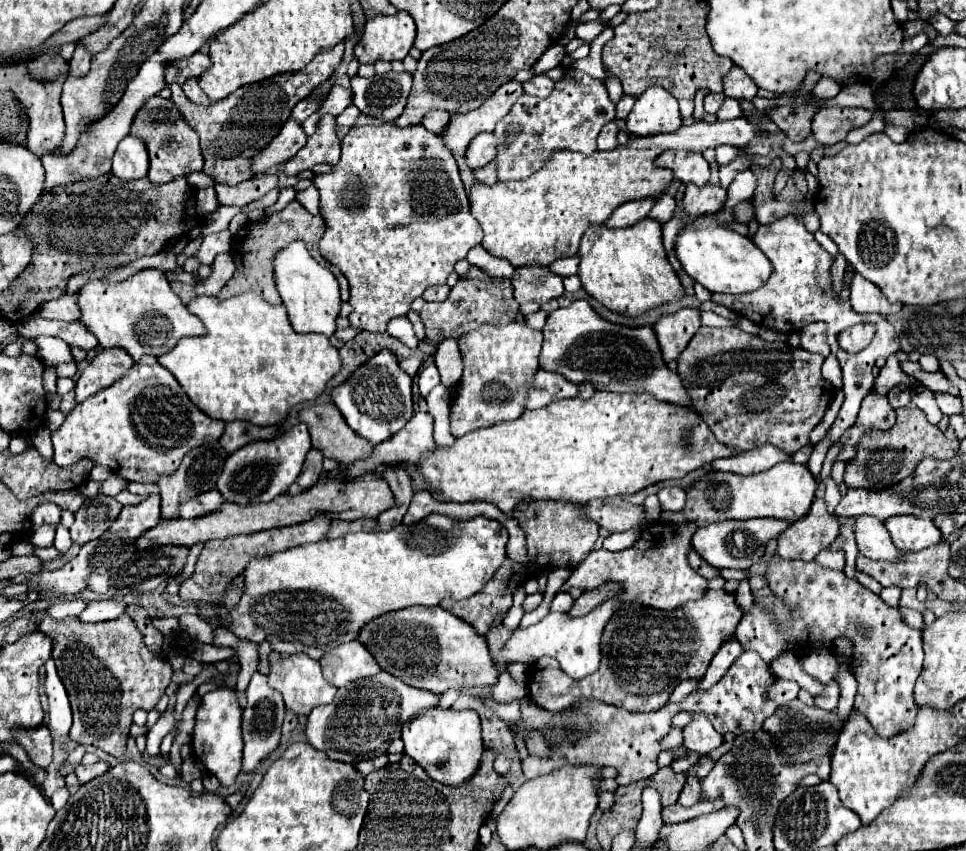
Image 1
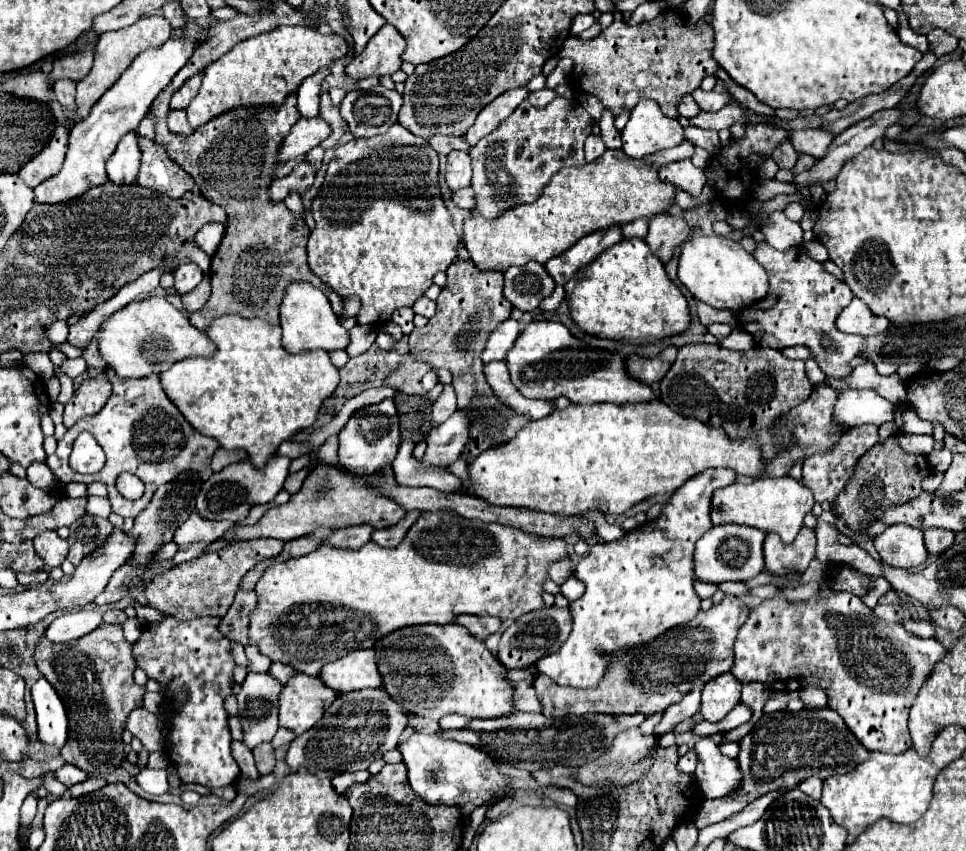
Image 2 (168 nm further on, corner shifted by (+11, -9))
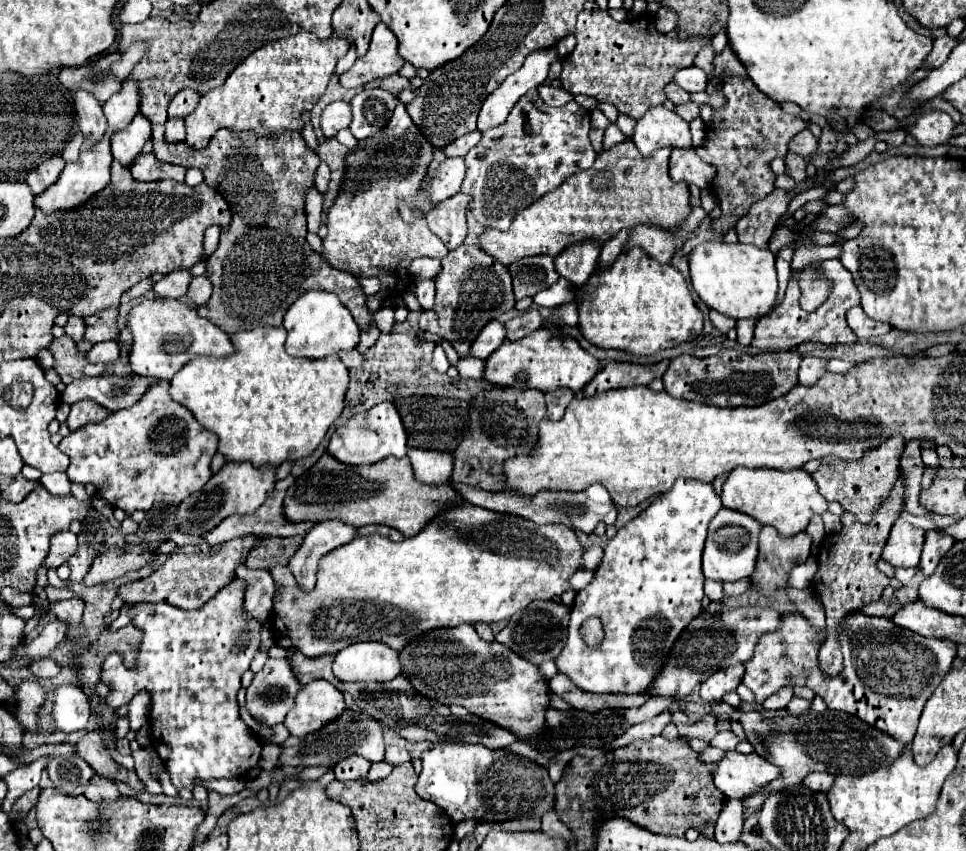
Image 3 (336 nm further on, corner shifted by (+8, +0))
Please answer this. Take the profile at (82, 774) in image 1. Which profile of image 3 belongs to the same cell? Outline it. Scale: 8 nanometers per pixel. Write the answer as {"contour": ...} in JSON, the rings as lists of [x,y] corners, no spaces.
{"contour":[[[94,775],[92,781],[86,783],[84,787],[84,795],[92,801],[112,801],[112,799],[118,799],[118,787],[114,781],[108,781],[106,777],[100,777],[100,775]]]}

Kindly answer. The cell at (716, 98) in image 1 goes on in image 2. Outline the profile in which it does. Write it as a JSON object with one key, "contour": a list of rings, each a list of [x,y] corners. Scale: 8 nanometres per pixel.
{"contour":[[[685,94],[685,96],[681,96],[681,98],[679,98],[677,110],[679,110],[679,114],[681,114],[681,116],[685,116],[685,118],[693,118],[693,114],[697,114],[697,112],[699,112],[699,106],[693,102],[693,98],[691,98],[689,94]]]}

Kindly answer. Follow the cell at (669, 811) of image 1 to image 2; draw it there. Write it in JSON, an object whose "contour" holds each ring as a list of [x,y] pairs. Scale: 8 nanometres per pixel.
{"contour":[[[709,736],[701,738],[695,744],[695,750],[699,754],[695,778],[703,796],[707,800],[713,800],[733,794],[743,778],[739,762],[723,756],[719,746]]]}

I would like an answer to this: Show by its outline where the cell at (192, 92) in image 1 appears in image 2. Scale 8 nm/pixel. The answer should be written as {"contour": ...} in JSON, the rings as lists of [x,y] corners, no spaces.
{"contour":[[[171,110],[169,116],[167,116],[167,128],[169,132],[177,134],[177,136],[189,136],[193,134],[193,130],[189,130],[189,124],[187,124],[187,116],[183,110]]]}

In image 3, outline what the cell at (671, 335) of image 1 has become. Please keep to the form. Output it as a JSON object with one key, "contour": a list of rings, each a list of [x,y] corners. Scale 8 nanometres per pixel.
{"contour":[[[610,361],[596,377],[596,381],[590,381],[588,387],[584,387],[584,395],[596,395],[608,389],[620,389],[620,387],[632,387],[632,385],[648,385],[652,379],[662,377],[668,369],[668,361],[660,361],[654,365],[634,365],[634,363],[620,363]]]}

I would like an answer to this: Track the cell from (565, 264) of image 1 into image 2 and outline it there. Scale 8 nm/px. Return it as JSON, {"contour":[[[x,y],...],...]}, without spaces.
{"contour":[[[611,226],[607,230],[593,232],[581,238],[575,246],[565,250],[563,254],[551,258],[545,268],[553,276],[553,280],[561,286],[569,282],[575,274],[579,274],[585,266],[589,266],[599,254],[603,254],[609,246],[621,240],[621,226]]]}

